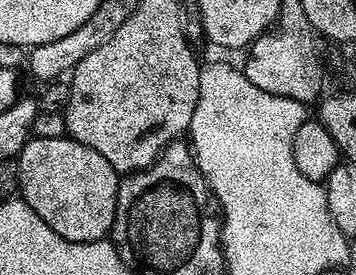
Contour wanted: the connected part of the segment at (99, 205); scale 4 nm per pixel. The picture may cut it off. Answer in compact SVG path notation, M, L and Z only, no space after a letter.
M34 136L26 141L16 159L21 199L25 200L28 206L32 206L32 210L36 210L36 214L40 214L46 225L56 230L56 234L60 234L60 238L68 242L96 242L109 237L116 218L116 194L120 174L111 166L108 158L66 136L60 138Z

